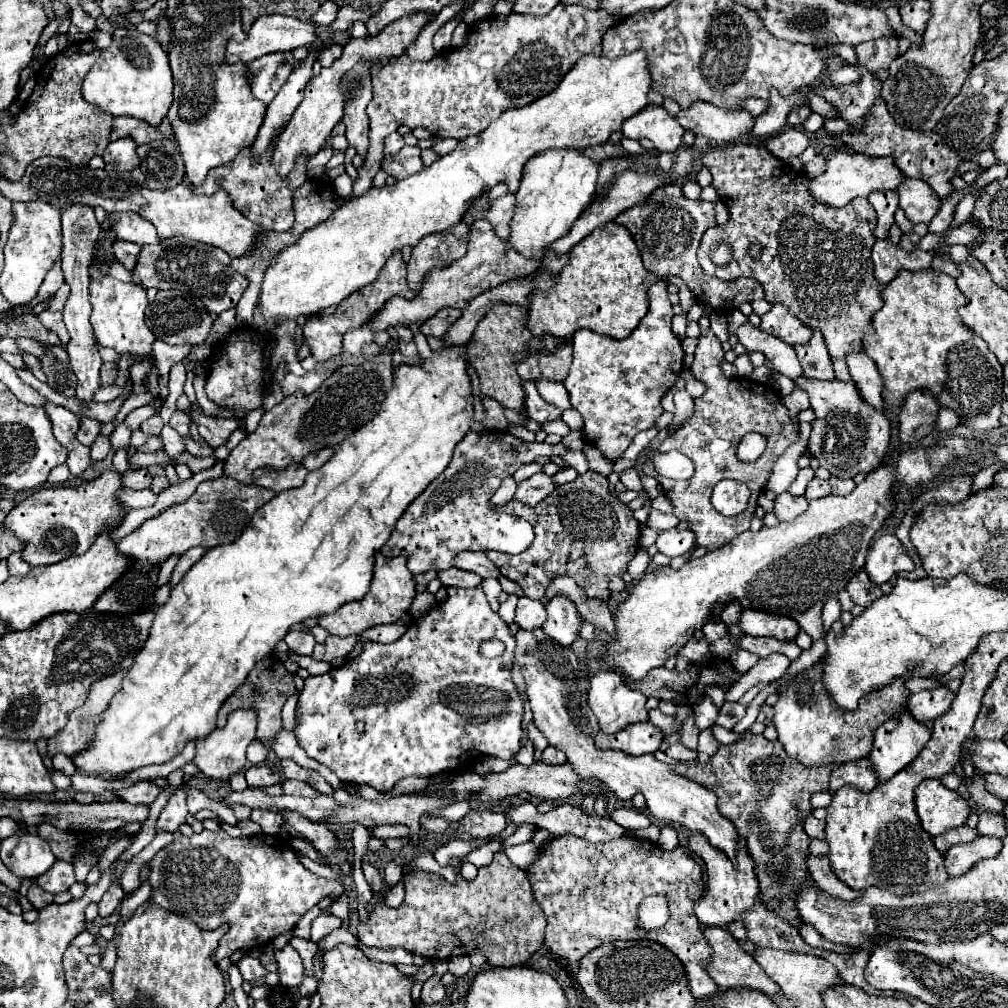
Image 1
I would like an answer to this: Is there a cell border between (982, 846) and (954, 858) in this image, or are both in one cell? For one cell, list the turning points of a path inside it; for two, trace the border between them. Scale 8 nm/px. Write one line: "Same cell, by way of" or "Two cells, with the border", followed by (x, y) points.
Same cell, by way of (966, 852)

